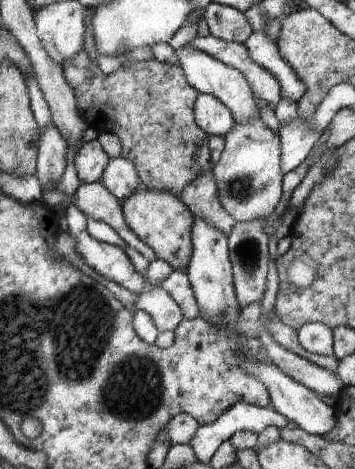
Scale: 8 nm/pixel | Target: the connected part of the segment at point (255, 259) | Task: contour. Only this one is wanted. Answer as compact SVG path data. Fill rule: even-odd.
M264 221L237 222L228 239L230 249L230 263L232 266L233 286L237 301L241 308L252 303L260 302L266 293L266 281L268 275L268 235L264 233Z

